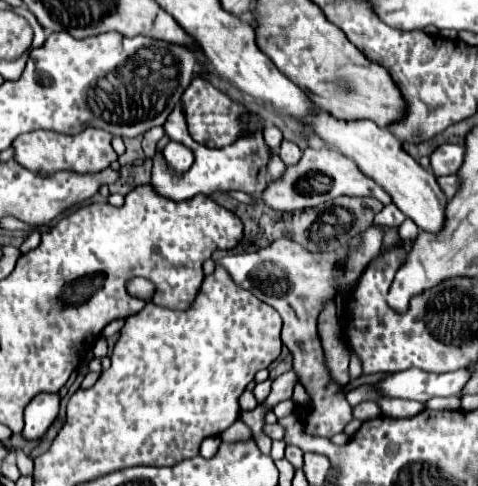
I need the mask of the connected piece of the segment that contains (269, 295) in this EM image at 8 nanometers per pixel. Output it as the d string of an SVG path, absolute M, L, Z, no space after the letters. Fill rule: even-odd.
M359 235L351 239L345 247L333 253L309 253L299 243L291 239L277 239L269 247L263 247L255 253L229 255L217 261L231 279L245 291L251 291L257 299L271 305L283 319L281 339L293 353L293 369L311 395L311 409L307 417L307 433L319 437L333 437L341 433L345 425L353 419L351 405L341 393L341 385L329 379L325 369L325 357L321 349L321 341L317 335L317 315L321 311L323 301L335 297L335 281L333 281L333 265L347 255L351 245L359 243Z

